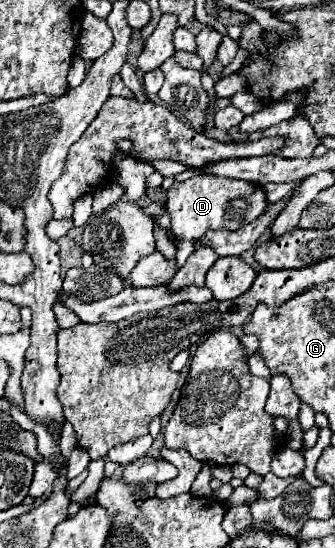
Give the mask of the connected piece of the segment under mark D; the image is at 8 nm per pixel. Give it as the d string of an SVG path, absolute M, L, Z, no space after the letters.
M195 175L183 183L173 183L167 191L167 213L171 217L171 233L177 239L199 239L209 229L239 229L255 221L267 207L267 197L263 189L255 183L227 179L227 177L207 177Z

